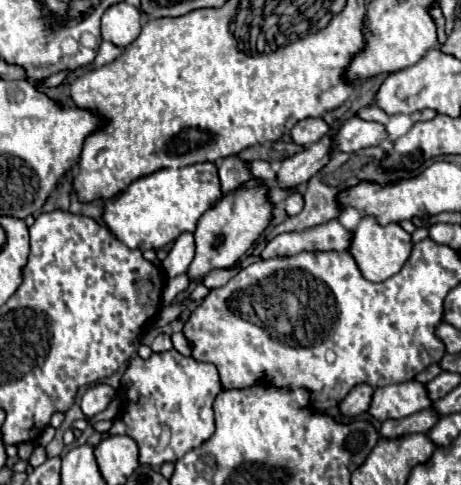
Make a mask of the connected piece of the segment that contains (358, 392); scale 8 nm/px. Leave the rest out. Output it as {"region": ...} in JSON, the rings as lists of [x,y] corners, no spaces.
{"region":[[[362,383],[362,385],[356,385],[350,393],[348,393],[348,399],[344,399],[344,403],[340,403],[340,409],[344,415],[360,415],[364,411],[368,411],[370,403],[372,403],[372,395],[374,395],[374,389],[372,385],[368,383]]]}

